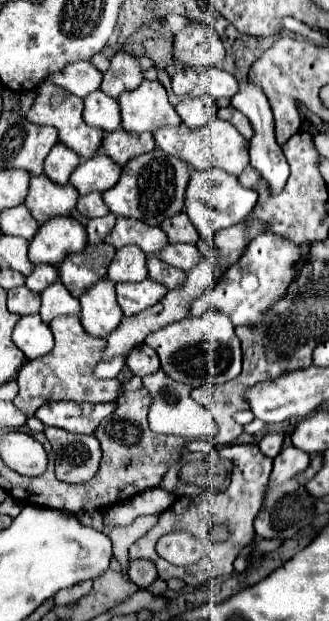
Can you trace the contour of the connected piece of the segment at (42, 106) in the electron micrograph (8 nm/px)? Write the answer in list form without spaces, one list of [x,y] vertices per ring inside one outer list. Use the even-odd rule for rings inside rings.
[[[43,82],[37,88],[37,100],[33,104],[33,108],[27,112],[27,120],[31,124],[37,126],[53,126],[59,132],[59,142],[65,144],[67,148],[71,148],[75,154],[79,154],[79,158],[93,158],[99,148],[101,148],[101,140],[103,140],[103,130],[99,128],[91,128],[83,122],[83,100],[73,96],[71,92],[63,90],[61,86],[53,86],[51,82]]]

